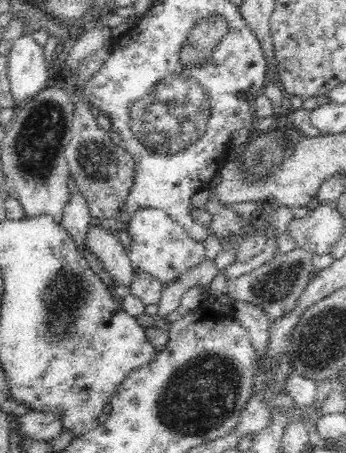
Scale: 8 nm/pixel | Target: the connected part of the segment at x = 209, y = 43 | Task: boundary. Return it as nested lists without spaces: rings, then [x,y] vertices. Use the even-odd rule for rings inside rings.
[[[204,18],[192,26],[192,34],[184,40],[182,62],[186,66],[206,60],[216,44],[226,32],[226,21],[223,18]]]

